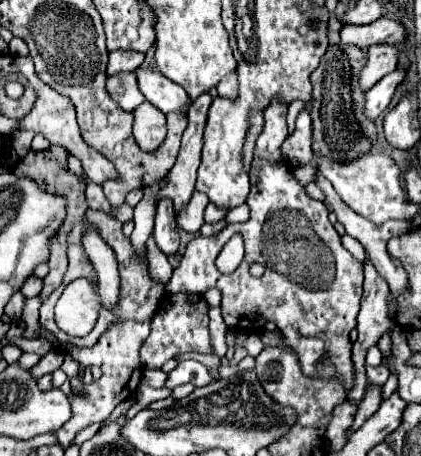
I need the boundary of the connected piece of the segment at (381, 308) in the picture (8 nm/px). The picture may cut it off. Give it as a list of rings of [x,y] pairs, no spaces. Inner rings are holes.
[[[367,261],[367,263],[365,263],[365,283],[363,283],[361,311],[359,311],[359,315],[357,315],[359,339],[357,339],[357,343],[353,345],[353,361],[355,361],[355,367],[357,367],[357,375],[355,375],[355,387],[353,387],[353,391],[349,393],[349,399],[351,399],[355,405],[363,399],[363,393],[365,393],[365,389],[367,389],[367,385],[369,385],[369,379],[365,377],[365,369],[363,369],[363,365],[365,365],[365,351],[367,351],[371,345],[375,345],[385,333],[391,335],[393,329],[395,329],[395,325],[393,325],[393,321],[389,319],[389,313],[387,313],[387,293],[389,293],[387,281],[377,273],[377,269],[373,267],[373,263]]]

